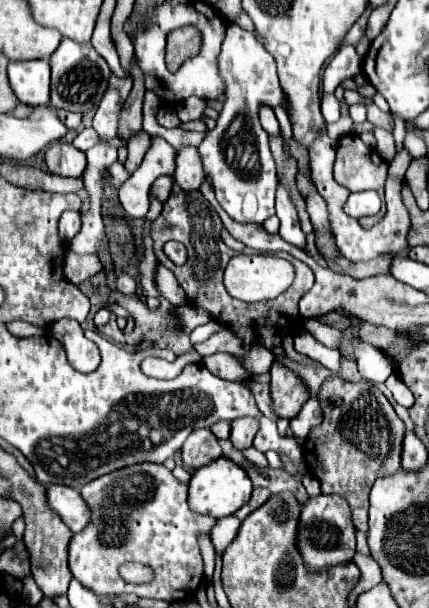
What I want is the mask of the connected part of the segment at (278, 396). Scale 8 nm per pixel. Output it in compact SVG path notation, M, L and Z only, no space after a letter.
M281 362L271 364L271 398L273 410L279 418L295 418L303 404L309 400L307 384Z

